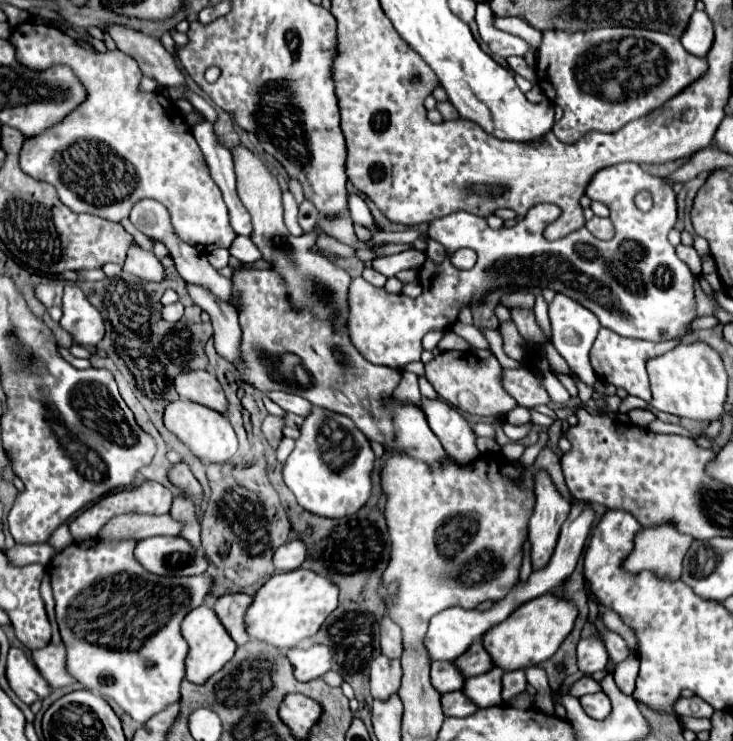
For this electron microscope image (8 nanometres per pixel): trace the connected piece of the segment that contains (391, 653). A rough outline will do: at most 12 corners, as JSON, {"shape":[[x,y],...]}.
{"shape":[[381,621],[381,651],[389,659],[403,653],[401,627]]}

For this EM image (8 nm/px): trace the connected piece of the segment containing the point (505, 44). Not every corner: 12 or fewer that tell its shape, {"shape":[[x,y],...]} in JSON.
{"shape":[[487,3],[477,5],[481,39],[501,57],[525,55],[531,47],[521,37],[493,27]]}

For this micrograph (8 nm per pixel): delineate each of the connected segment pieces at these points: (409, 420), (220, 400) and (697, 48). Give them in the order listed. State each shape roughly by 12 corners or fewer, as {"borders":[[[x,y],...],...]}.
{"borders":[[[417,405],[393,409],[395,441],[413,459],[439,467],[449,459]],[[211,371],[179,373],[175,391],[225,413],[225,393]],[[695,11],[681,43],[697,57],[713,45],[713,23],[705,11]]]}

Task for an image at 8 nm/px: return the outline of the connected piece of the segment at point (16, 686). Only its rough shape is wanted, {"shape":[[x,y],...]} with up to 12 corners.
{"shape":[[19,647],[9,649],[5,675],[27,705],[51,685]]}

